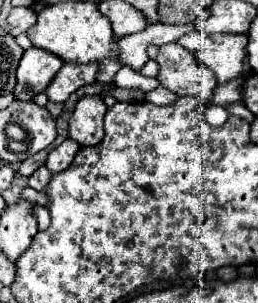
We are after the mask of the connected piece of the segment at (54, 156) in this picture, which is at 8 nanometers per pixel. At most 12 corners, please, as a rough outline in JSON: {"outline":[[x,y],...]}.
{"outline":[[74,139],[50,151],[46,167],[52,173],[70,167],[80,145]]}

